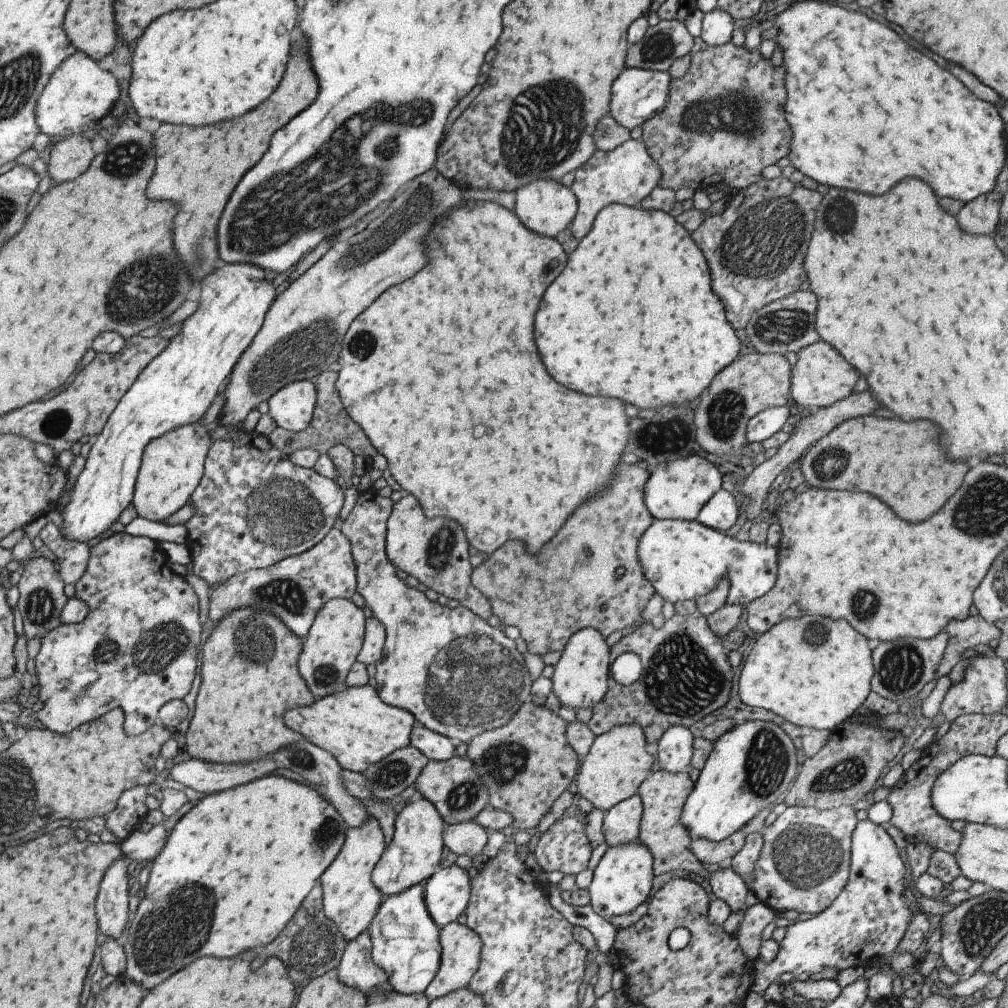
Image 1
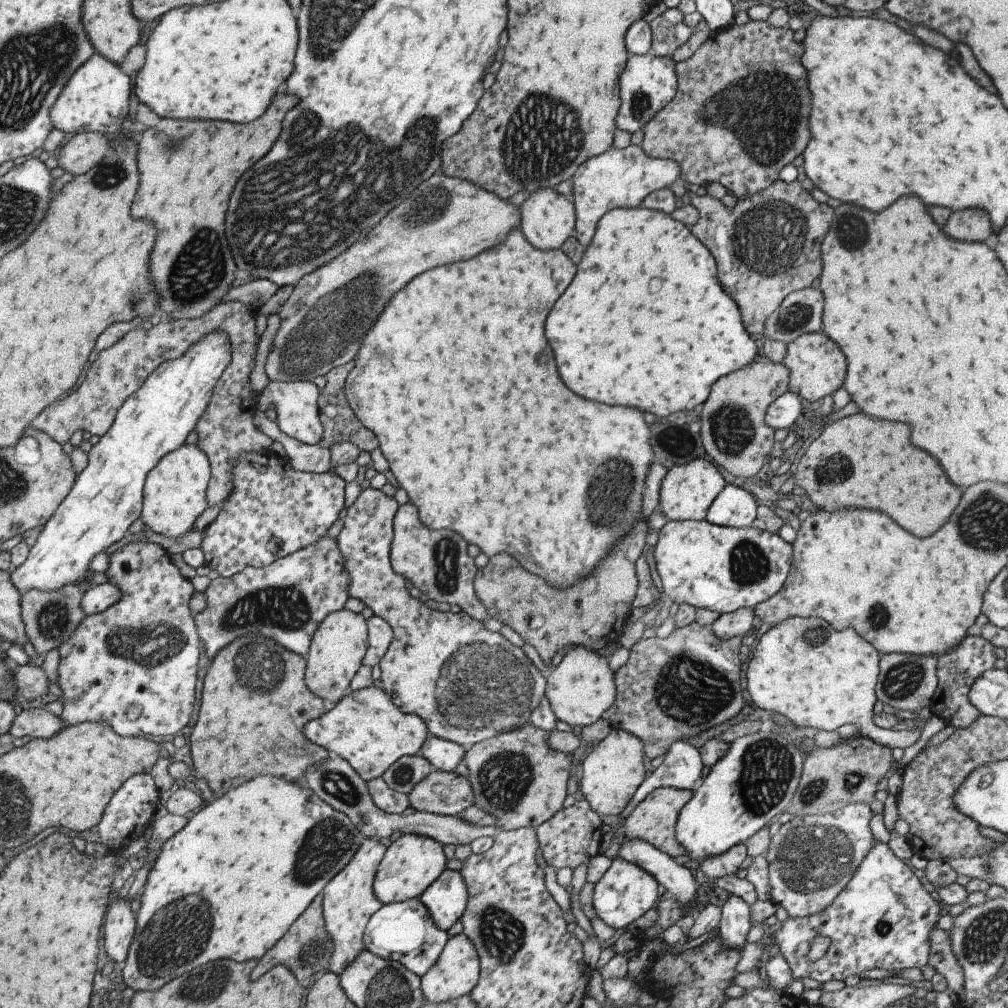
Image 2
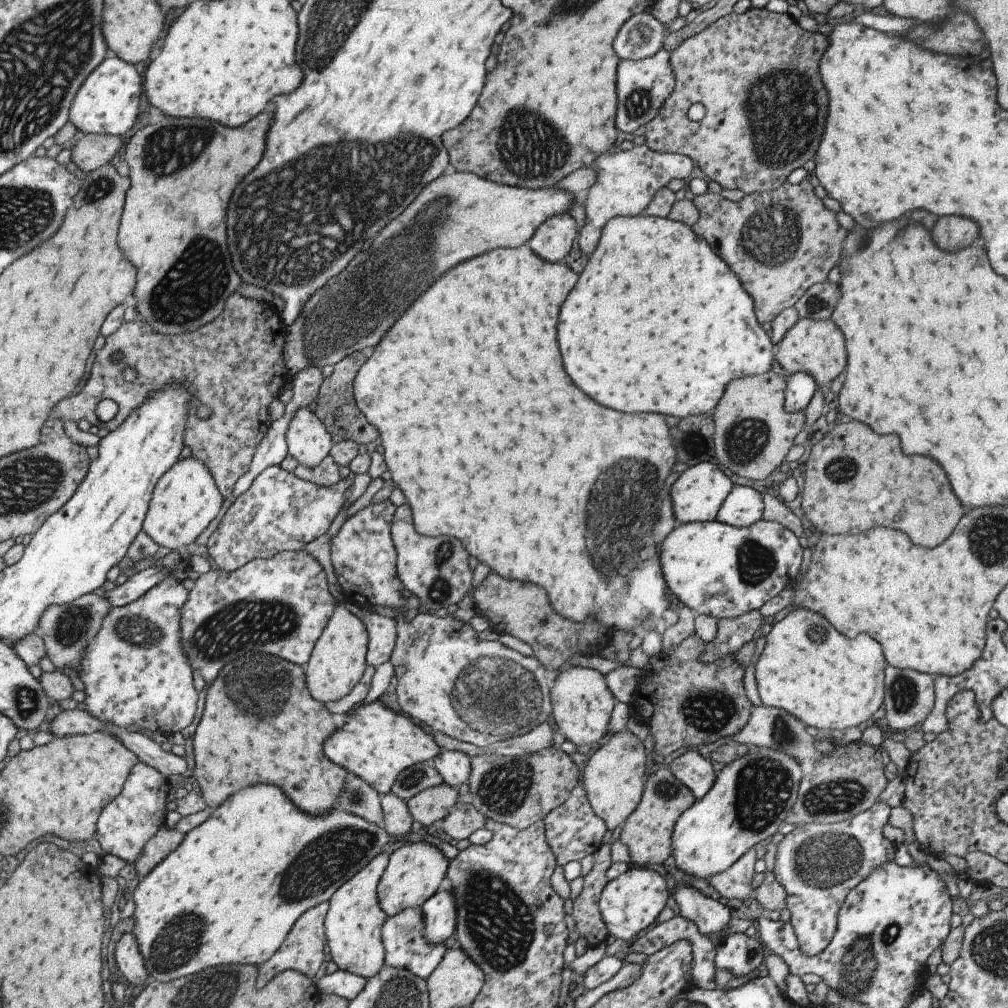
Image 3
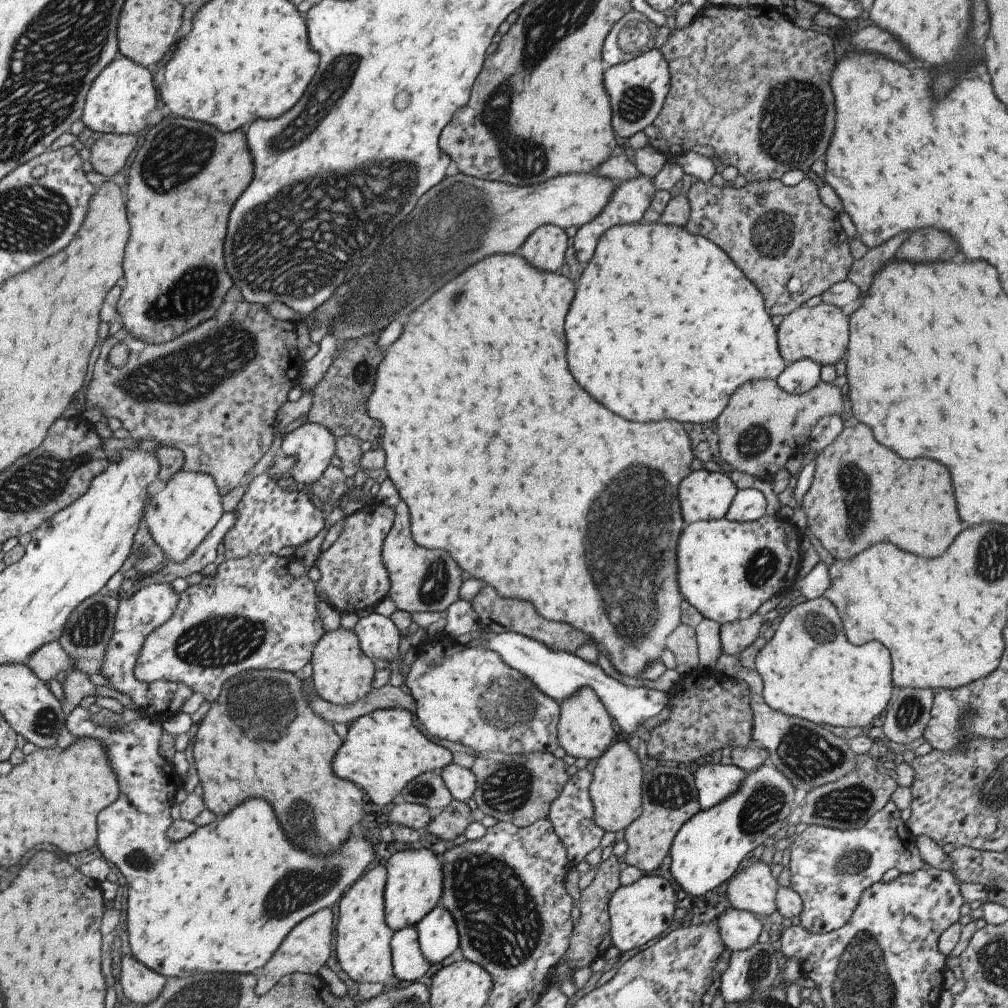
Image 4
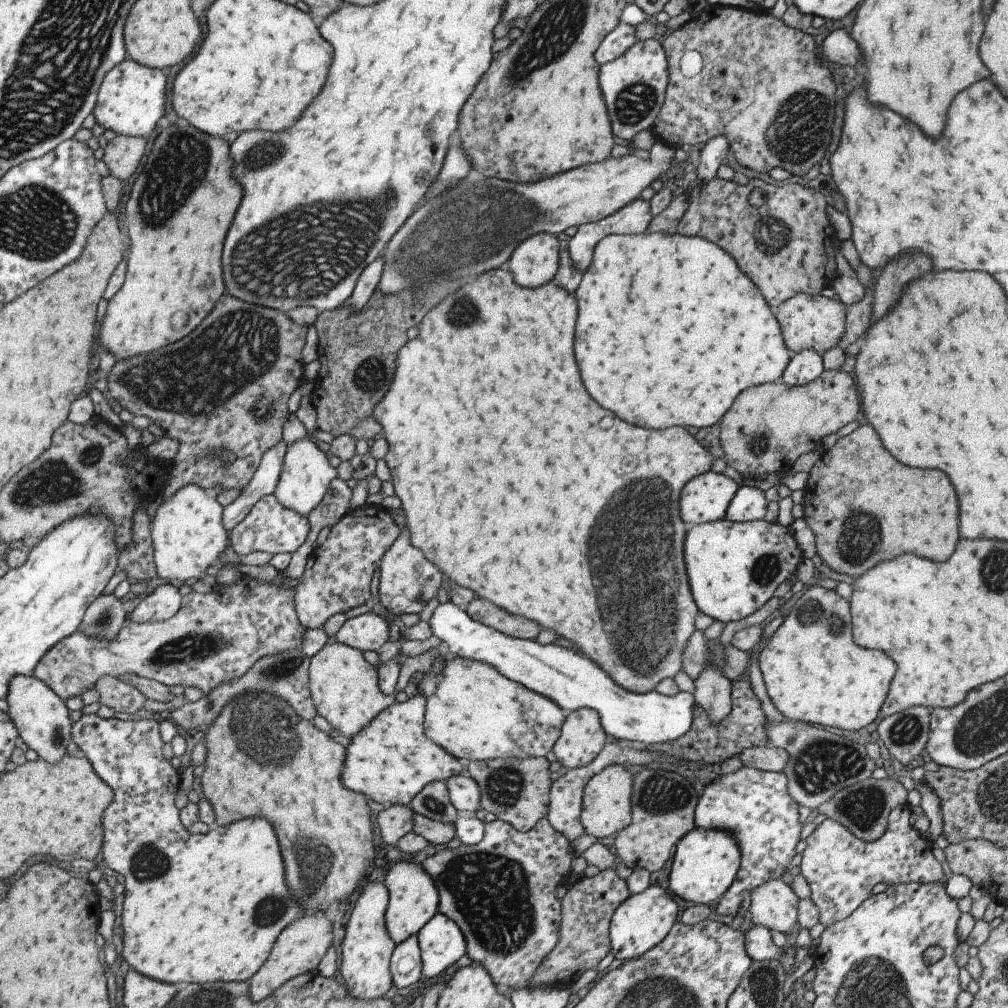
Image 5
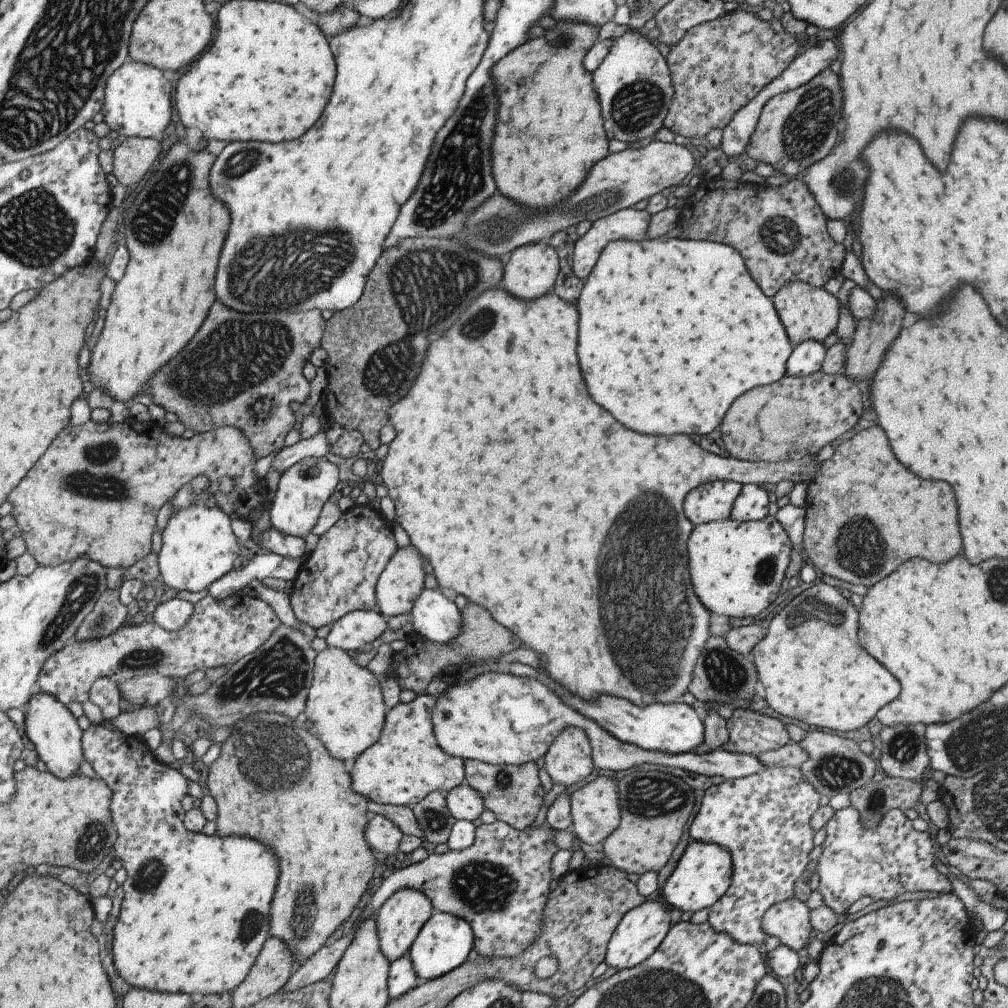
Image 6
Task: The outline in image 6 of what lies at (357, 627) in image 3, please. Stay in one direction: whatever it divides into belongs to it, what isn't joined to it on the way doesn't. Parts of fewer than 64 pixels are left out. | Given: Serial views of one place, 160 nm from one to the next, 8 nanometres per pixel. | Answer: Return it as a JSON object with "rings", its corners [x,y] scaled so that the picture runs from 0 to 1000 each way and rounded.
{"rings":[[[322,642],[318,647],[313,648],[310,663],[310,676],[306,683],[301,705],[304,712],[311,718],[309,726],[320,737],[330,752],[338,753],[346,759],[358,745],[374,734],[384,705],[379,693],[377,677],[374,670],[354,660],[341,645]]]}

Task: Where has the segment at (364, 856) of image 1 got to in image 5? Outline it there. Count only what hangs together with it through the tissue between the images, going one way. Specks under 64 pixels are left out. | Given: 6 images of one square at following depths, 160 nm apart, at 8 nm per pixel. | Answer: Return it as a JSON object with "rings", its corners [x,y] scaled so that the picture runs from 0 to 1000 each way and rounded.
{"rings":[[[364,874],[352,893],[341,929],[336,938],[338,956],[335,964],[342,974],[342,982],[352,991],[375,991],[390,976],[387,954],[393,938],[385,928],[381,917],[381,905],[385,896],[385,883],[380,876]]]}

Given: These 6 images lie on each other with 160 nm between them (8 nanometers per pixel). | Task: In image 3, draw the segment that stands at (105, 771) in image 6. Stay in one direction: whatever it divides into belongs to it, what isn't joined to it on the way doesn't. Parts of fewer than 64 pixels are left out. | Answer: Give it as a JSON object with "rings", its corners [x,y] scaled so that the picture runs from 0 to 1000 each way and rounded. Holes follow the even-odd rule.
{"rings":[[[142,756],[135,758],[120,788],[104,801],[98,811],[95,832],[101,843],[134,857],[144,838],[164,819],[166,805],[171,799],[170,780],[171,774],[158,763]],[[253,778],[249,782],[241,782],[239,786],[233,786],[233,790],[229,790],[229,794],[225,794],[225,798],[221,798],[221,802],[213,802],[211,808],[205,813],[187,823],[181,829],[176,841],[171,843],[170,847],[158,859],[155,859],[144,873],[136,878],[132,887],[135,913],[132,926],[138,934],[139,943],[142,945],[150,972],[168,974],[172,970],[186,968],[186,966],[191,966],[191,964],[197,964],[201,960],[215,958],[215,956],[251,956],[254,959],[259,958],[279,938],[288,924],[289,918],[300,905],[320,894],[324,895],[330,885],[336,881],[336,878],[342,876],[357,861],[360,861],[370,849],[378,844],[380,837],[386,832],[388,832],[388,829],[379,820],[343,807],[333,800],[328,801],[325,807],[307,810],[307,808],[295,804],[285,794],[285,790],[281,790],[281,786],[277,786],[277,782],[273,782],[269,778]],[[281,851],[295,851],[295,855],[291,859],[285,859],[285,857],[281,857]]]}

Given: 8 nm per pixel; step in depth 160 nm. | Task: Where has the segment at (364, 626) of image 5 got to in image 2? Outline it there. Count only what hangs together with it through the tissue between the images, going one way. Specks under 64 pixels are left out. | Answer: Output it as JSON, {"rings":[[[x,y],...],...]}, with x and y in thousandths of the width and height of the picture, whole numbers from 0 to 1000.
{"rings":[[[369,610],[363,615],[364,622],[364,643],[362,644],[359,659],[369,662],[375,659],[376,655],[389,634],[389,625],[383,615]]]}

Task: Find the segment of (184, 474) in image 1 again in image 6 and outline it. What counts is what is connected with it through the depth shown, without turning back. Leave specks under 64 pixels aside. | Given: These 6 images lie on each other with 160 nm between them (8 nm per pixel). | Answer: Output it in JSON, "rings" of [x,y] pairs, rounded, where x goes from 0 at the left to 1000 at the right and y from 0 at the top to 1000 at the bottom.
{"rings":[[[201,498],[189,499],[187,503],[170,507],[170,514],[161,526],[161,543],[157,549],[159,576],[164,583],[193,587],[207,582],[212,575],[219,573],[225,567],[229,567],[233,552],[237,548],[237,542],[235,542],[236,535],[229,530],[227,520],[229,520],[227,514],[219,508],[215,501],[207,504]]]}

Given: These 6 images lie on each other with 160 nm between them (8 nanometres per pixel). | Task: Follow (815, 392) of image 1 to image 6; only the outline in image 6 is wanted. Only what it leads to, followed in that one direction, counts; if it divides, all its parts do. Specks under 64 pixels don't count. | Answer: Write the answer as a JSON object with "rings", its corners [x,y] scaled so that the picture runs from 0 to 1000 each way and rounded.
{"rings":[[[785,279],[779,281],[767,294],[766,301],[784,340],[789,343],[800,337],[815,340],[827,329],[832,312],[829,296],[816,285]]]}

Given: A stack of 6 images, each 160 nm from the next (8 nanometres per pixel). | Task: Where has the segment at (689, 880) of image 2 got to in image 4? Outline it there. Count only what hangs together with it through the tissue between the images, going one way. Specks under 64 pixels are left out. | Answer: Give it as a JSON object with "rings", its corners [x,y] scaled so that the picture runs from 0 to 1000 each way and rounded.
{"rings":[[[719,898],[719,903],[715,904],[709,911],[712,928],[716,938],[723,943],[736,943],[743,940],[750,935],[755,923],[759,922],[759,915],[741,904],[734,904],[725,899]]]}

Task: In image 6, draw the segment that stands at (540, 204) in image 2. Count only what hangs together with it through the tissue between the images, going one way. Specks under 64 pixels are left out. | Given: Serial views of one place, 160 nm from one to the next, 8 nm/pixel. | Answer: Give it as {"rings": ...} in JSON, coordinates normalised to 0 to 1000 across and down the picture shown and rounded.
{"rings":[[[537,238],[514,244],[504,252],[498,264],[496,286],[513,297],[533,297],[534,294],[547,289],[554,271],[554,254],[545,239]]]}

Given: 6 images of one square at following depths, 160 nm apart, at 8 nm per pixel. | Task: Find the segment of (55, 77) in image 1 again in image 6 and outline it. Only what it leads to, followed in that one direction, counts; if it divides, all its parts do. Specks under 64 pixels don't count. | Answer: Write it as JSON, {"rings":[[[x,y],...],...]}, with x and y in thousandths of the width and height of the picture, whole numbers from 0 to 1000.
{"rings":[[[127,60],[105,85],[102,120],[124,136],[157,138],[170,123],[170,79],[155,65]]]}

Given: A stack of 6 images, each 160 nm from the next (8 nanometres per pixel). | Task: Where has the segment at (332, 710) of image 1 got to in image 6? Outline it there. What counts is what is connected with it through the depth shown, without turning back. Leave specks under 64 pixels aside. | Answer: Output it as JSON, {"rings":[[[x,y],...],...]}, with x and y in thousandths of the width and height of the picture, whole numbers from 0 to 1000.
{"rings":[[[413,688],[406,697],[394,697],[383,705],[377,729],[345,759],[347,781],[375,799],[409,801],[426,785],[447,784],[460,775],[460,756],[439,746],[433,737],[427,712],[431,691]]]}

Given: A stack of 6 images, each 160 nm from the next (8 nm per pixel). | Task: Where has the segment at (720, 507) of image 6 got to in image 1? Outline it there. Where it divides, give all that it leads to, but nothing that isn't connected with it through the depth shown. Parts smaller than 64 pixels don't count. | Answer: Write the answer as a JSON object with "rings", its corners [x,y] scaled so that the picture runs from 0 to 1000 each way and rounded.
{"rings":[[[697,451],[655,458],[644,467],[639,480],[638,497],[640,504],[648,515],[674,515],[689,517],[695,503],[713,485],[715,485],[715,471],[709,462],[698,455]]]}

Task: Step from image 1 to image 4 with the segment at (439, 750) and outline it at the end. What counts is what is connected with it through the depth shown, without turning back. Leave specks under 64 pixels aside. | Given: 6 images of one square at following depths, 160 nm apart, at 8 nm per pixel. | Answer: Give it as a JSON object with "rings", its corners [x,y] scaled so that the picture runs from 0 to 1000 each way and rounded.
{"rings":[[[453,753],[442,758],[436,767],[449,793],[460,796],[468,790],[472,772],[461,755]]]}

